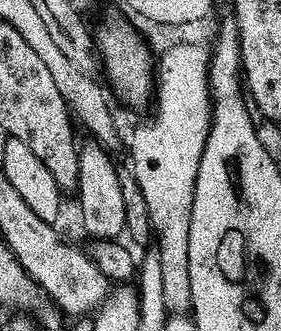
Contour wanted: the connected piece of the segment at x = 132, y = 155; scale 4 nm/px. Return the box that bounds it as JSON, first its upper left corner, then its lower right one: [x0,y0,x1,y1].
[129,44,213,314]

